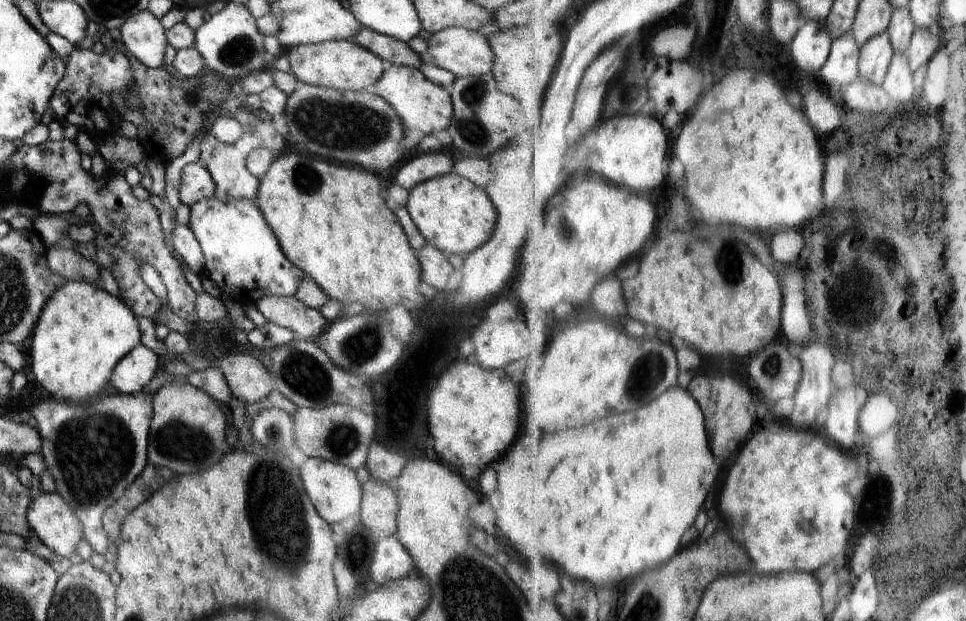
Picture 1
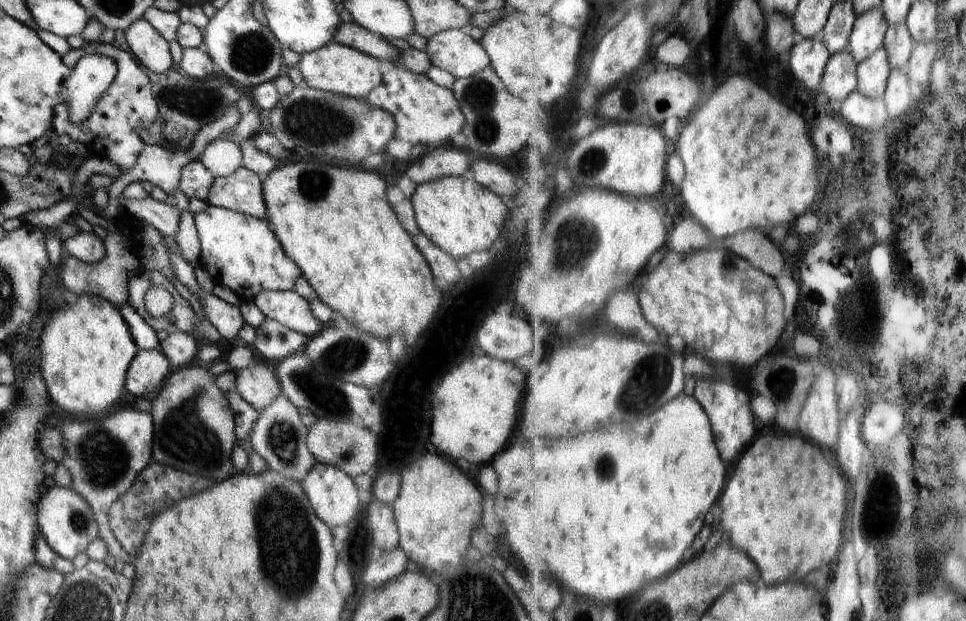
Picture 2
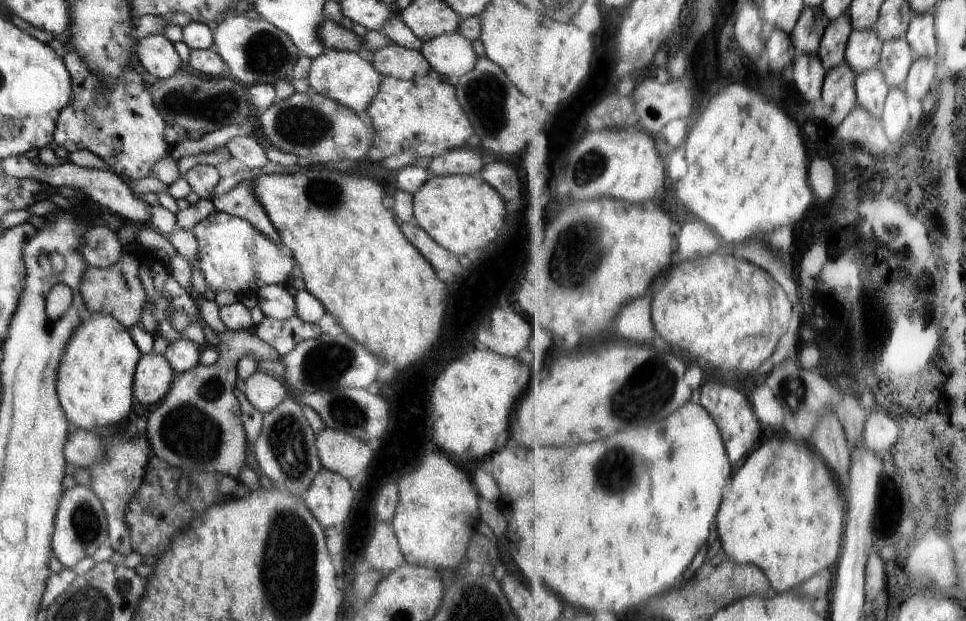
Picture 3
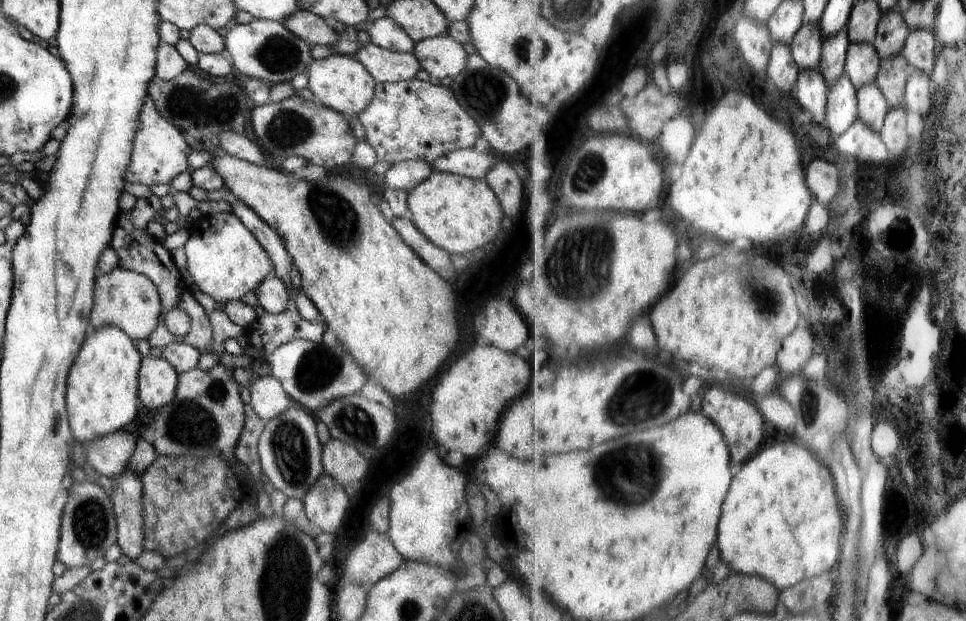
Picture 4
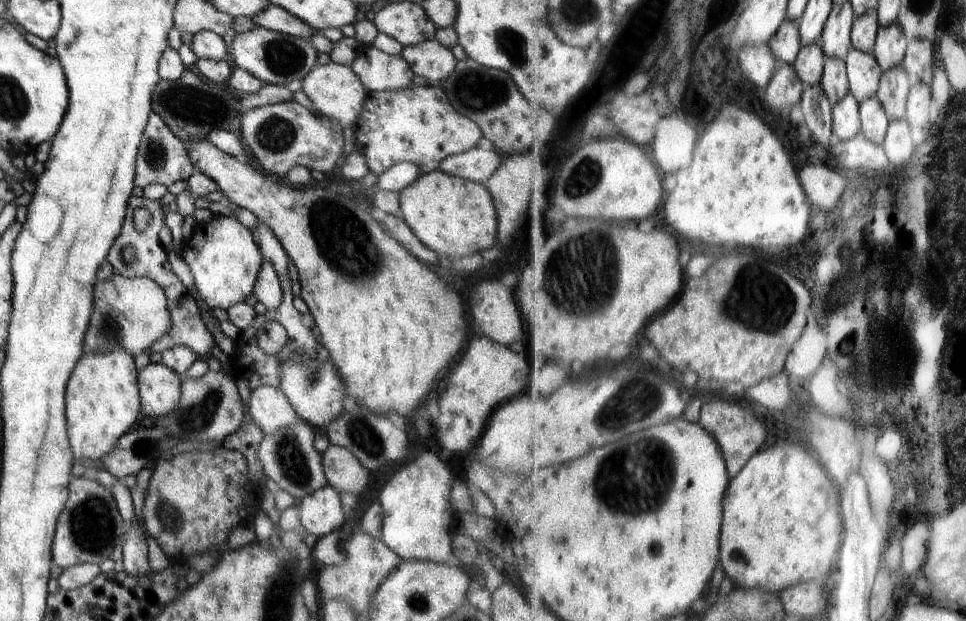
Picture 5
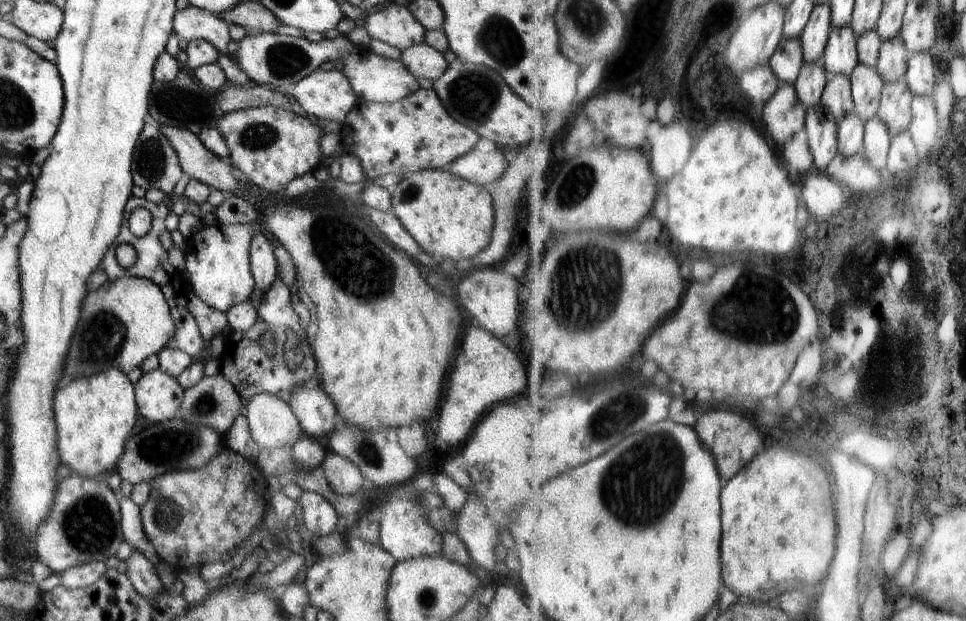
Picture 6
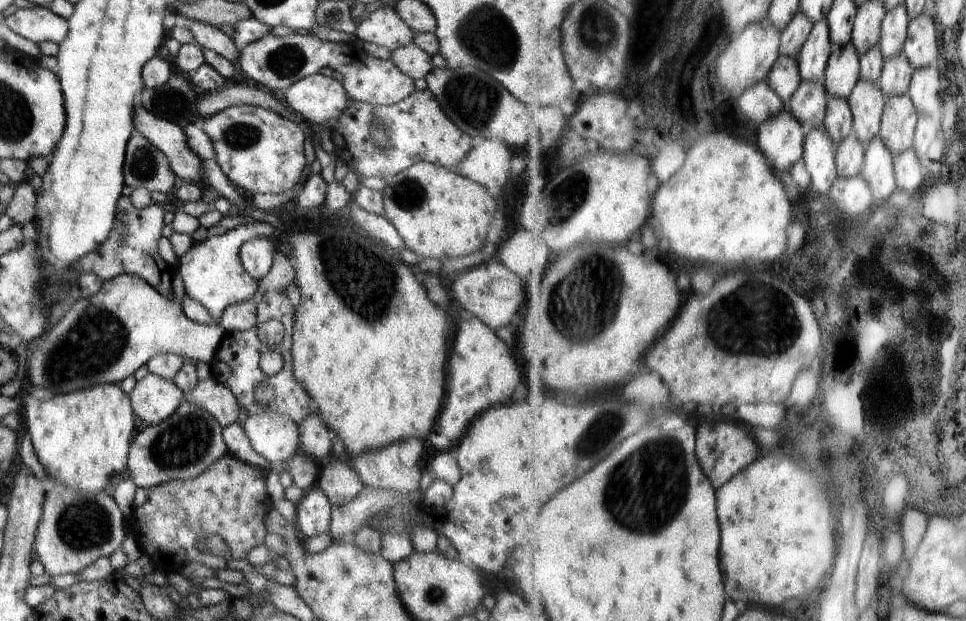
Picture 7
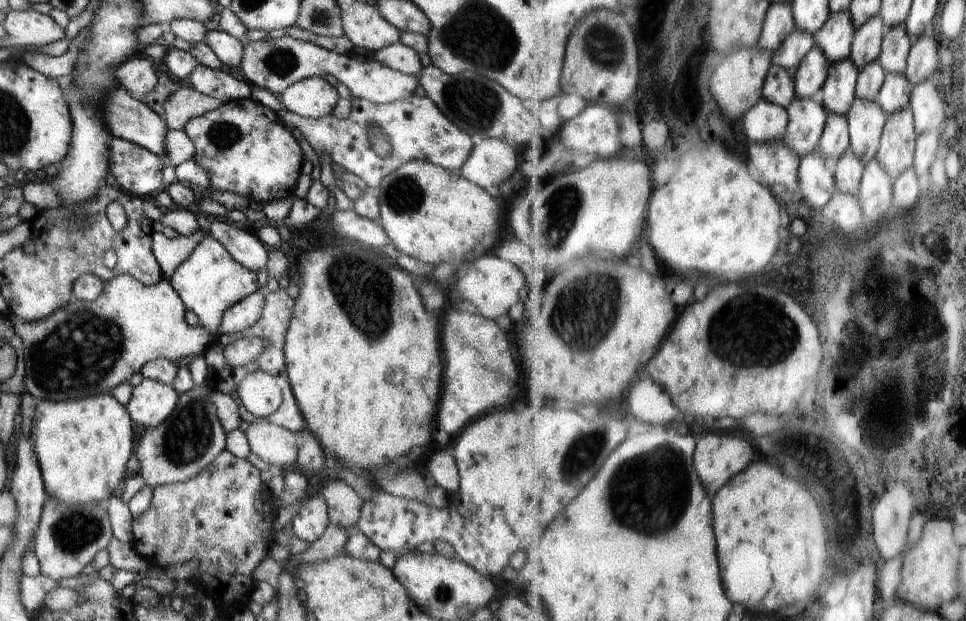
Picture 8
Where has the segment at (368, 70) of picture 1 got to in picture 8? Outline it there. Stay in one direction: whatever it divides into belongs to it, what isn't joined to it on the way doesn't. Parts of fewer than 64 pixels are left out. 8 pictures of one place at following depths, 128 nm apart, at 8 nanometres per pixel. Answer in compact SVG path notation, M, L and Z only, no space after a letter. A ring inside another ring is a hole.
M308 77L291 84L278 96L287 110L312 119L332 115L339 95L321 77Z

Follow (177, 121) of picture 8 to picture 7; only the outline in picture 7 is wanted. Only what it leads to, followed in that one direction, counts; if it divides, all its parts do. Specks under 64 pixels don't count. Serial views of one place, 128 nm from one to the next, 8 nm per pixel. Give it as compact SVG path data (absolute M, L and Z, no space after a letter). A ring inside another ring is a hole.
M232 82L220 92L204 93L200 91L196 110L201 118L205 119L222 112L224 109L238 105L262 107L295 123L306 121L301 114L294 112L286 105L278 93L257 85L248 86Z

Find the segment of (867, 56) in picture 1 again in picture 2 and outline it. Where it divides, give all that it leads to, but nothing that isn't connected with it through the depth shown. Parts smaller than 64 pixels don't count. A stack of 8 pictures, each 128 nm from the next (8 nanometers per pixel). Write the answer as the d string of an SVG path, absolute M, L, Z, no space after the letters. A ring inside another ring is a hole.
M886 49L876 52L874 56L866 58L862 64L859 64L859 88L862 94L874 96L878 100L885 100L886 91L889 85L890 57Z

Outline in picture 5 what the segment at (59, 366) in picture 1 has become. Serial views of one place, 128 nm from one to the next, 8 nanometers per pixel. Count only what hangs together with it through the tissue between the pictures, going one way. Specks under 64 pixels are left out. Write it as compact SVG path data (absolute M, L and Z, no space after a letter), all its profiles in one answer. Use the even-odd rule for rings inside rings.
M116 350L102 354L90 352L78 360L66 386L66 432L74 461L101 462L140 418L139 371L134 359L126 350Z

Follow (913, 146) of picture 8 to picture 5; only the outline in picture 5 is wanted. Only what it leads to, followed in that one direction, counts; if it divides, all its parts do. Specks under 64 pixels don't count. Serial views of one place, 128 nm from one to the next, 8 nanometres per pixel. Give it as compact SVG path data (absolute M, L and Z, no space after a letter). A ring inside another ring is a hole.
M905 65L892 68L883 73L878 98L886 107L891 120L908 114L909 98L914 81Z

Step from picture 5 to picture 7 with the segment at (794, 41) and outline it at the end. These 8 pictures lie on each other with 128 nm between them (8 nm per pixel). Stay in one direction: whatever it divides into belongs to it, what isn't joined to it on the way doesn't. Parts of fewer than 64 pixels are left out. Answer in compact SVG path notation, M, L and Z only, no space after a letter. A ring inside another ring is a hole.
M784 55L776 62L768 78L770 86L780 94L788 109L792 106L792 99L802 86L802 81L799 59Z

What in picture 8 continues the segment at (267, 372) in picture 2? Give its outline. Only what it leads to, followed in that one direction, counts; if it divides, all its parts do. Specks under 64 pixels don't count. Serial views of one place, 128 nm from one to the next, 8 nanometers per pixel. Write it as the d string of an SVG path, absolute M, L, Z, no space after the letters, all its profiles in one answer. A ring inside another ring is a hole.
M267 417L258 418L252 424L249 424L245 431L250 450L256 456L262 458L268 464L278 464L284 469L291 469L296 466L298 446L296 445L296 434L291 430L286 430L273 422L268 422Z

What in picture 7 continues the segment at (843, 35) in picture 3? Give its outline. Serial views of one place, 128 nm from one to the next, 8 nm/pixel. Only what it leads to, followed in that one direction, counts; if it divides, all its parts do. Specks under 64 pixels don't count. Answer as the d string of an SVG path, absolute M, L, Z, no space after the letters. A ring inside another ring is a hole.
M846 98L829 99L829 107L826 119L826 130L828 134L832 136L832 142L834 142L834 152L838 154L842 142L855 132L855 118L850 101Z

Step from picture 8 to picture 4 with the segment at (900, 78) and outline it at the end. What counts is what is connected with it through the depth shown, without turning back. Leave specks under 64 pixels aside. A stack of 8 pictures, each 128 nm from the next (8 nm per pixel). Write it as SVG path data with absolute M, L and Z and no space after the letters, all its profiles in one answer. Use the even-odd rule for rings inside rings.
M899 8L883 13L878 36L874 42L882 60L900 56L905 51L910 33L911 28Z

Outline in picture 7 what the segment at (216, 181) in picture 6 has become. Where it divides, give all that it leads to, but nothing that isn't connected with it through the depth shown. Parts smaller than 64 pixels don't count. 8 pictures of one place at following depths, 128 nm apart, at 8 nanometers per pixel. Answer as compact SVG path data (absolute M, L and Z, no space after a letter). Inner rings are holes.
M142 105L134 106L132 122L134 132L138 131L138 134L150 140L150 144L155 144L168 158L170 168L176 176L180 176L184 181L202 184L202 161L190 150L184 140L184 132L177 124L148 112Z

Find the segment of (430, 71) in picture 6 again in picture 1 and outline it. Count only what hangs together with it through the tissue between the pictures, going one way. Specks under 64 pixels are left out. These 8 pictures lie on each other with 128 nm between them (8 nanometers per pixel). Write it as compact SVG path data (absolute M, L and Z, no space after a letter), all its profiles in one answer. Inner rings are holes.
M450 27L431 34L428 61L450 70L456 77L491 74L494 55L488 40L480 32Z

